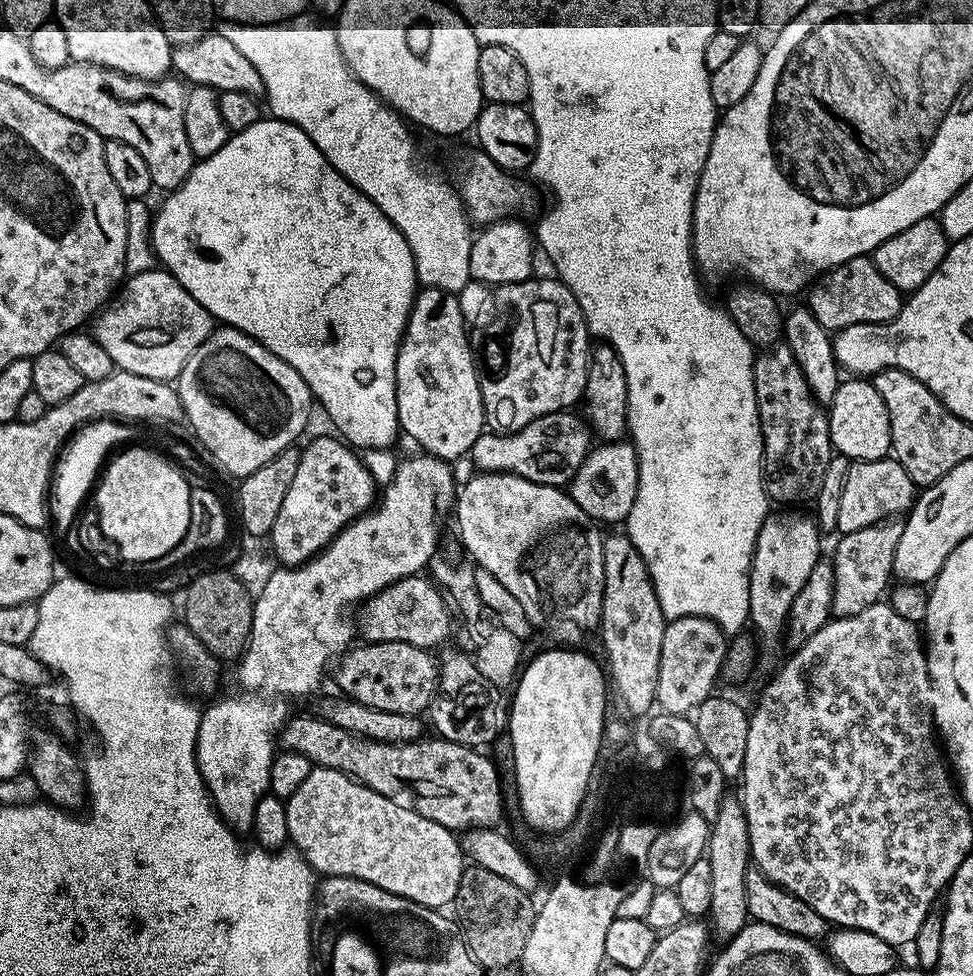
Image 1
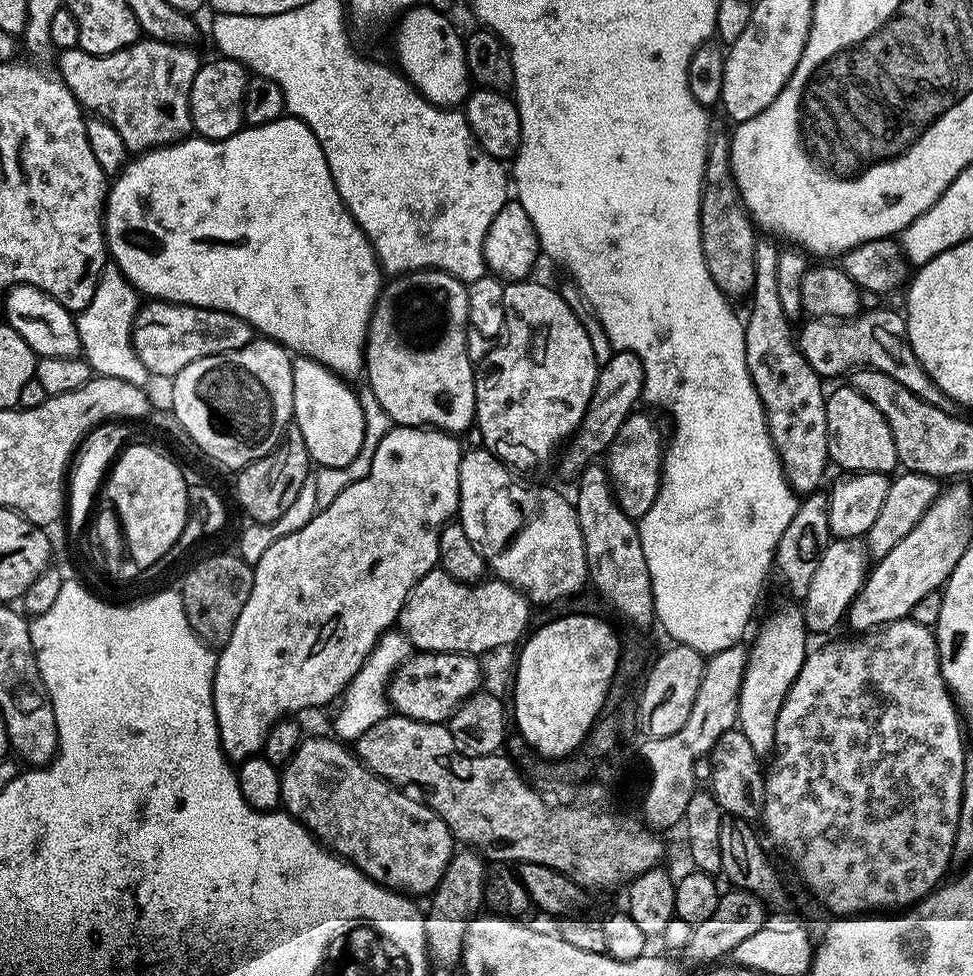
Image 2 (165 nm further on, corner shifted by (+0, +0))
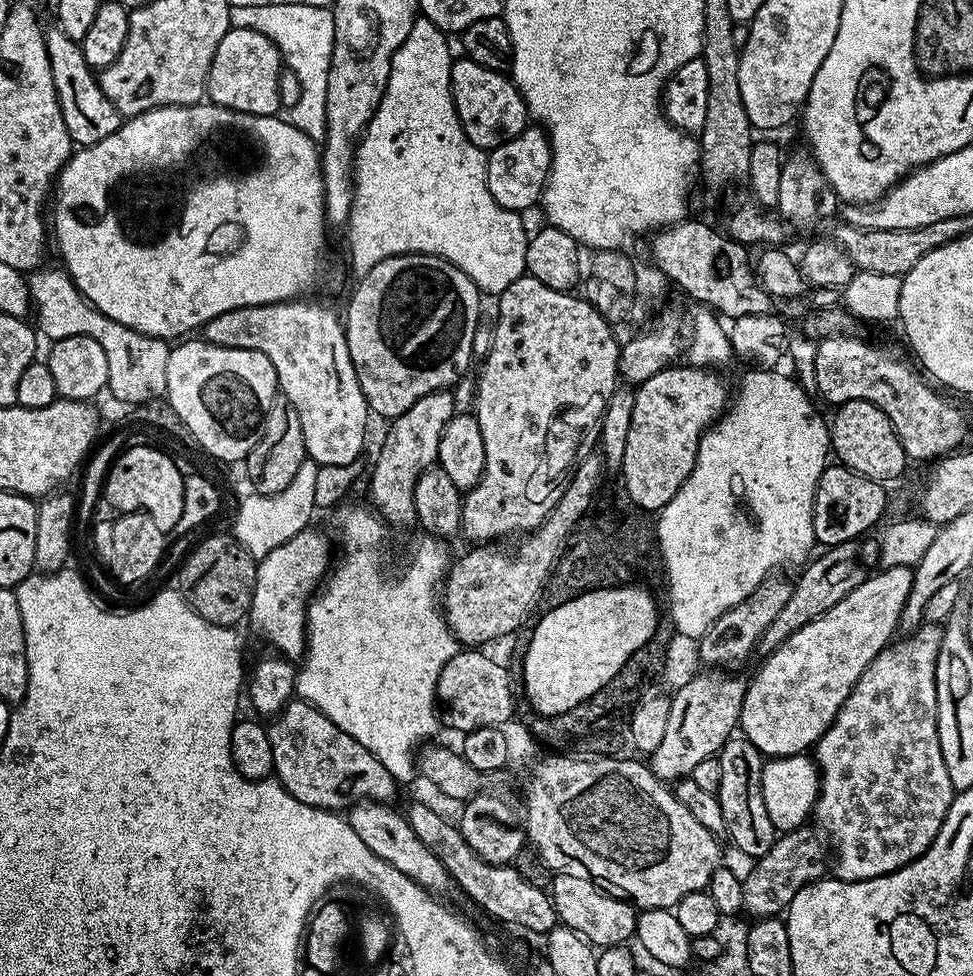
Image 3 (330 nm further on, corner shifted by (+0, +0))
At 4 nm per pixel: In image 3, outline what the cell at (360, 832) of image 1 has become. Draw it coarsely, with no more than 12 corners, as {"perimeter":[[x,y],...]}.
{"perimeter":[[293,698],[267,725],[272,771],[306,806],[392,799],[398,782]]}

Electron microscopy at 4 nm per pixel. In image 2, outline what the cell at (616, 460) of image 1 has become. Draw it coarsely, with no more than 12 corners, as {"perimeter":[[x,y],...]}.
{"perimeter":[[646,413],[606,453],[612,494],[637,522],[658,498],[666,447]]}

